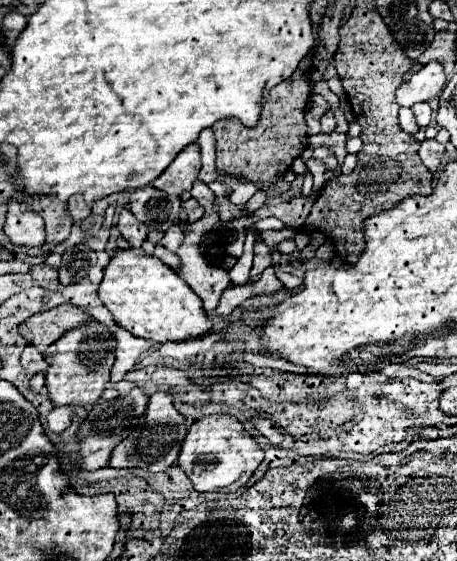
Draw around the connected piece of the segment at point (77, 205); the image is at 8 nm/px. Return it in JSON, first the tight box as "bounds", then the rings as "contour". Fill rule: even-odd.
{"bounds":[69,194,91,222],"contour":[[[75,194],[71,200],[69,200],[69,214],[75,222],[79,220],[85,220],[89,214],[91,214],[91,204],[87,204],[79,194]]]}

